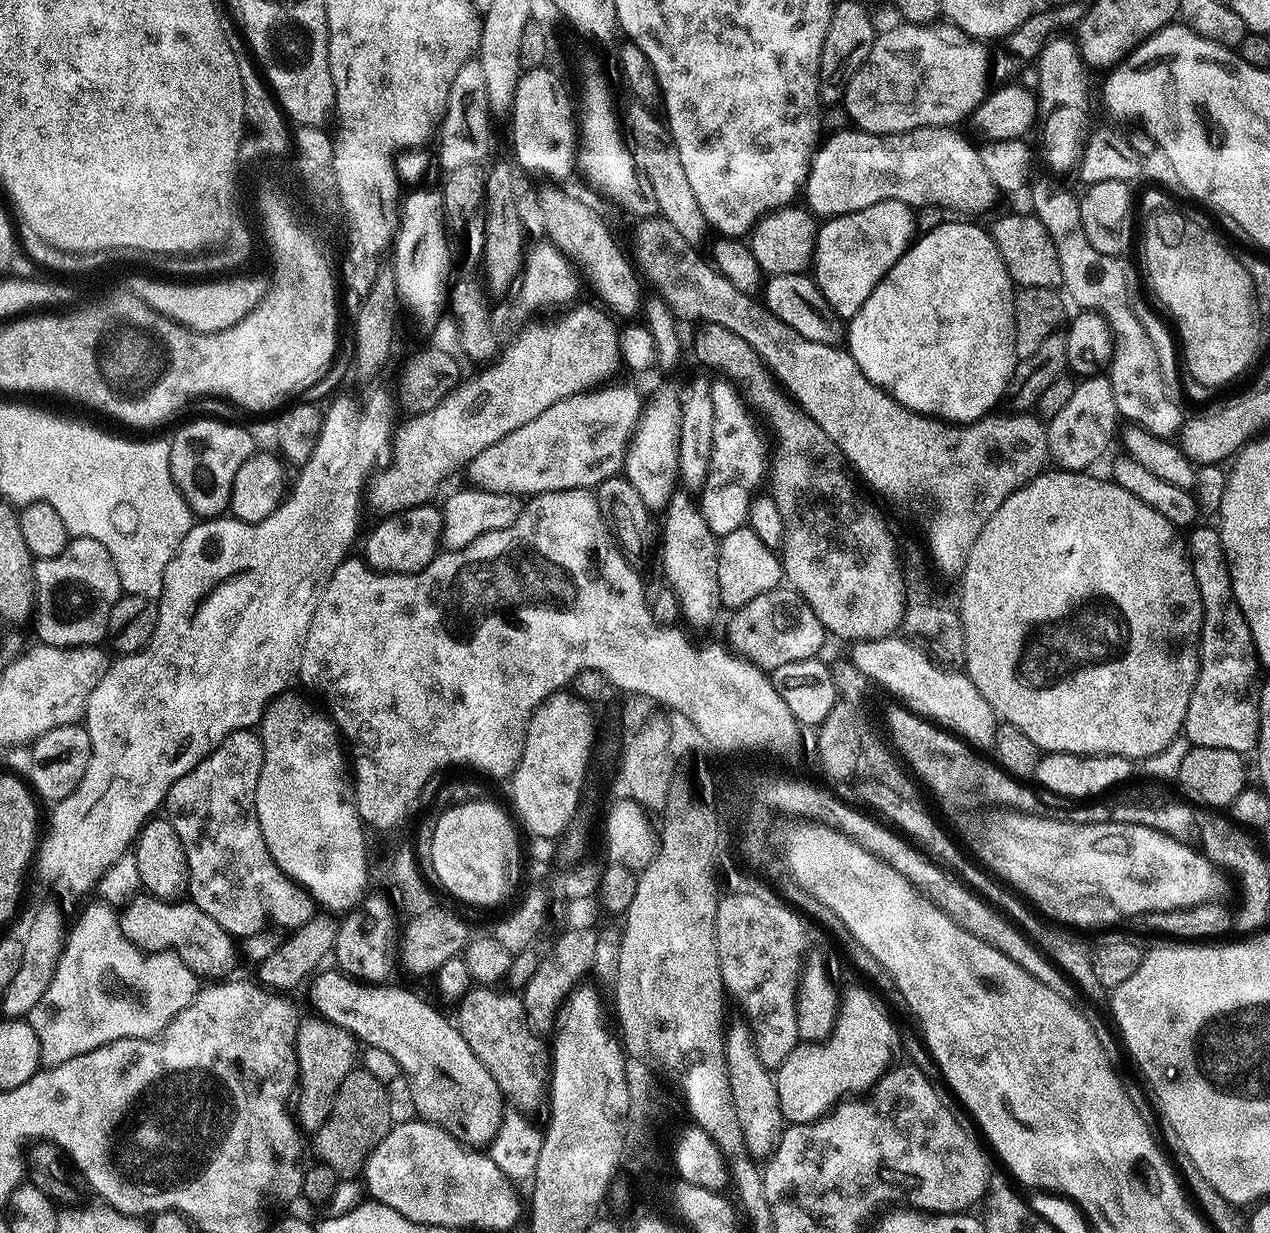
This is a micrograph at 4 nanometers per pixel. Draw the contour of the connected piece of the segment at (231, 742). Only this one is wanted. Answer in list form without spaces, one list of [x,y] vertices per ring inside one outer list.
[[[255,731],[230,734],[194,770],[170,786],[162,805],[186,850],[187,899],[233,938],[258,934],[269,926],[297,930],[318,912],[308,892],[276,865],[262,838],[256,795],[263,761],[264,743]]]

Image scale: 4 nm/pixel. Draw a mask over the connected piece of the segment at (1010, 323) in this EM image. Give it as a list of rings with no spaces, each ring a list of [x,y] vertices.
[[[940,224],[922,236],[902,254],[902,258],[898,258],[898,262],[884,275],[882,282],[878,282],[870,298],[862,302],[862,310],[858,310],[858,314],[847,321],[846,351],[854,358],[854,362],[858,362],[862,374],[866,374],[870,382],[877,384],[883,392],[889,392],[899,404],[904,404],[911,412],[920,412],[924,416],[934,416],[949,422],[979,420],[980,417],[989,415],[1000,399],[1005,399],[1008,383],[1012,381],[1018,363],[1014,350],[1014,302],[1017,289],[1006,270],[1006,262],[1002,262],[1002,254],[998,254],[998,246],[993,242],[991,235],[985,229],[983,232],[978,225]]]

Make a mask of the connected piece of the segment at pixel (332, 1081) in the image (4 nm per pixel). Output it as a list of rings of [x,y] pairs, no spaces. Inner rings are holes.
[[[311,1018],[301,1019],[296,1026],[296,1074],[298,1087],[294,1092],[294,1119],[301,1129],[308,1134],[315,1134],[330,1118],[332,1103],[336,1101],[346,1074],[358,1064],[358,1041],[352,1033],[340,1028],[329,1020]]]

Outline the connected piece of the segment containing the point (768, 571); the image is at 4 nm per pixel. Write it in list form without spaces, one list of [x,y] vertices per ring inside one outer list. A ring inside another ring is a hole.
[[[751,527],[732,530],[730,534],[719,537],[718,543],[718,594],[725,609],[745,608],[758,598],[758,594],[781,587],[785,579],[783,563],[772,548],[763,545]]]

